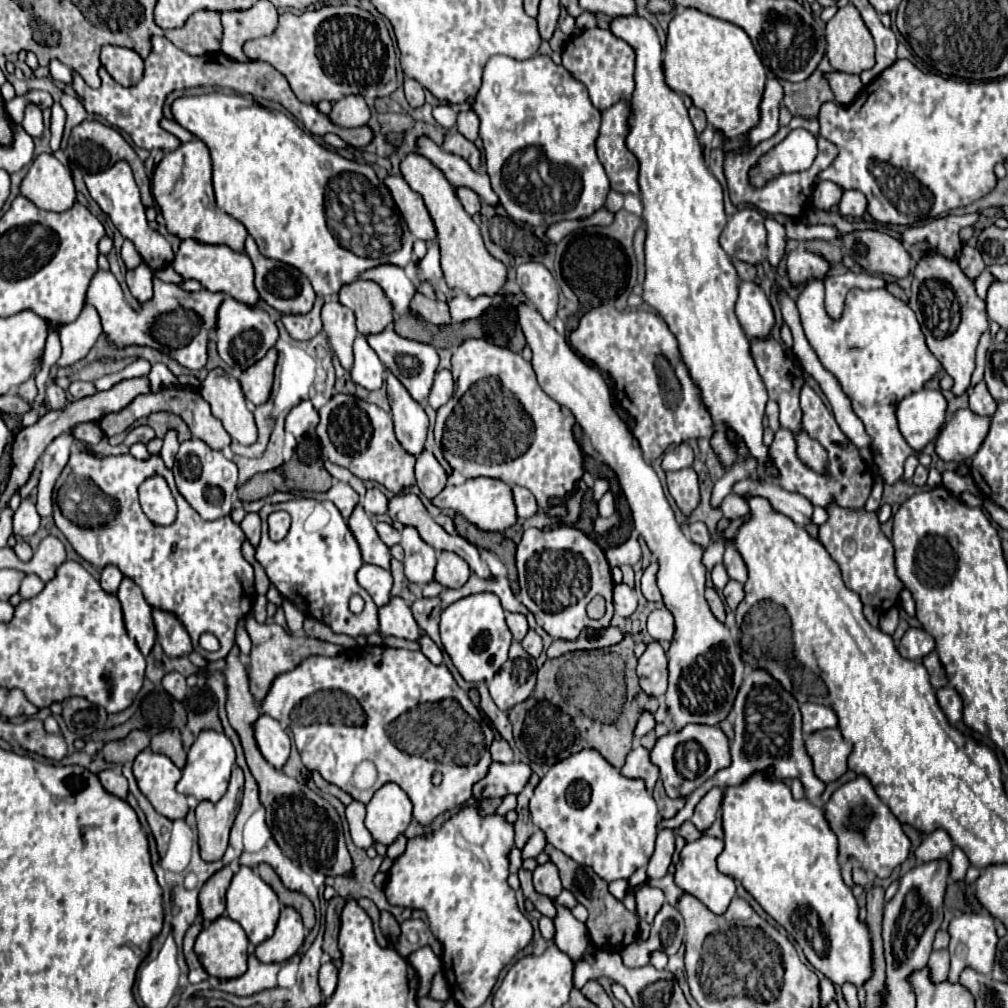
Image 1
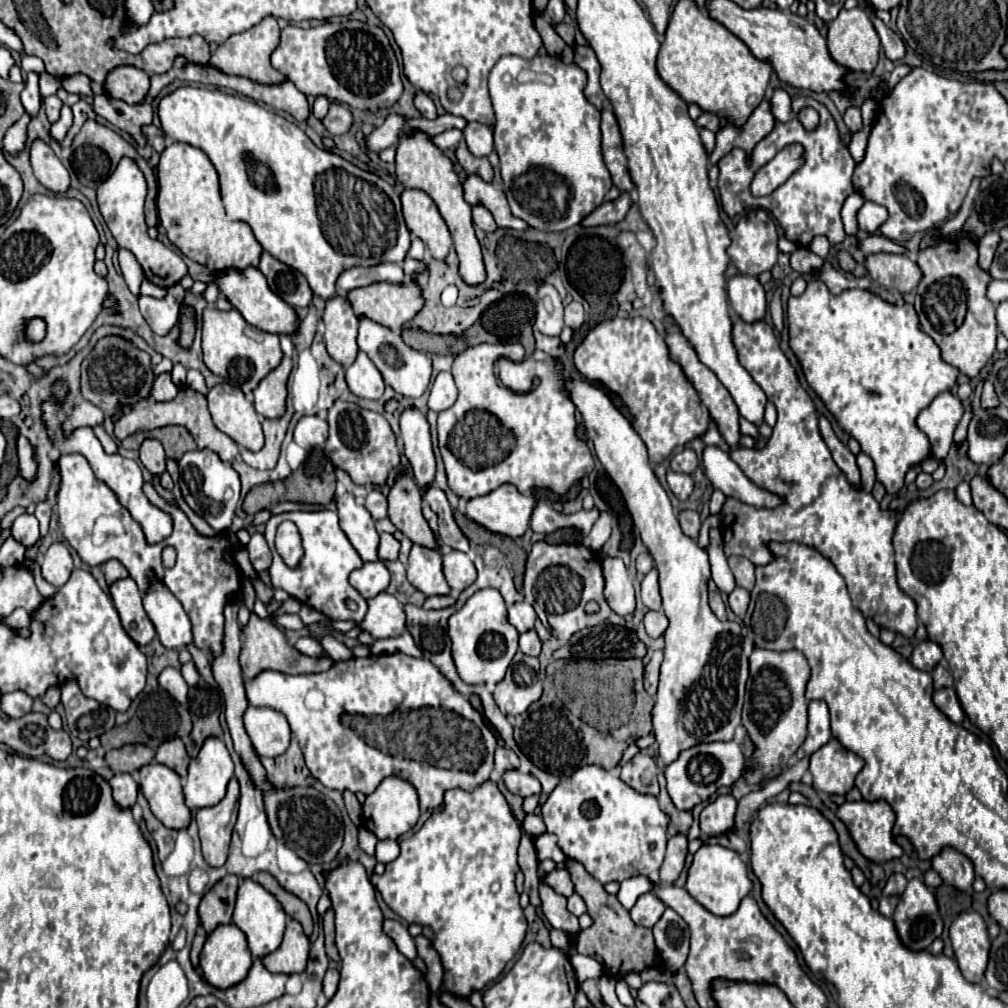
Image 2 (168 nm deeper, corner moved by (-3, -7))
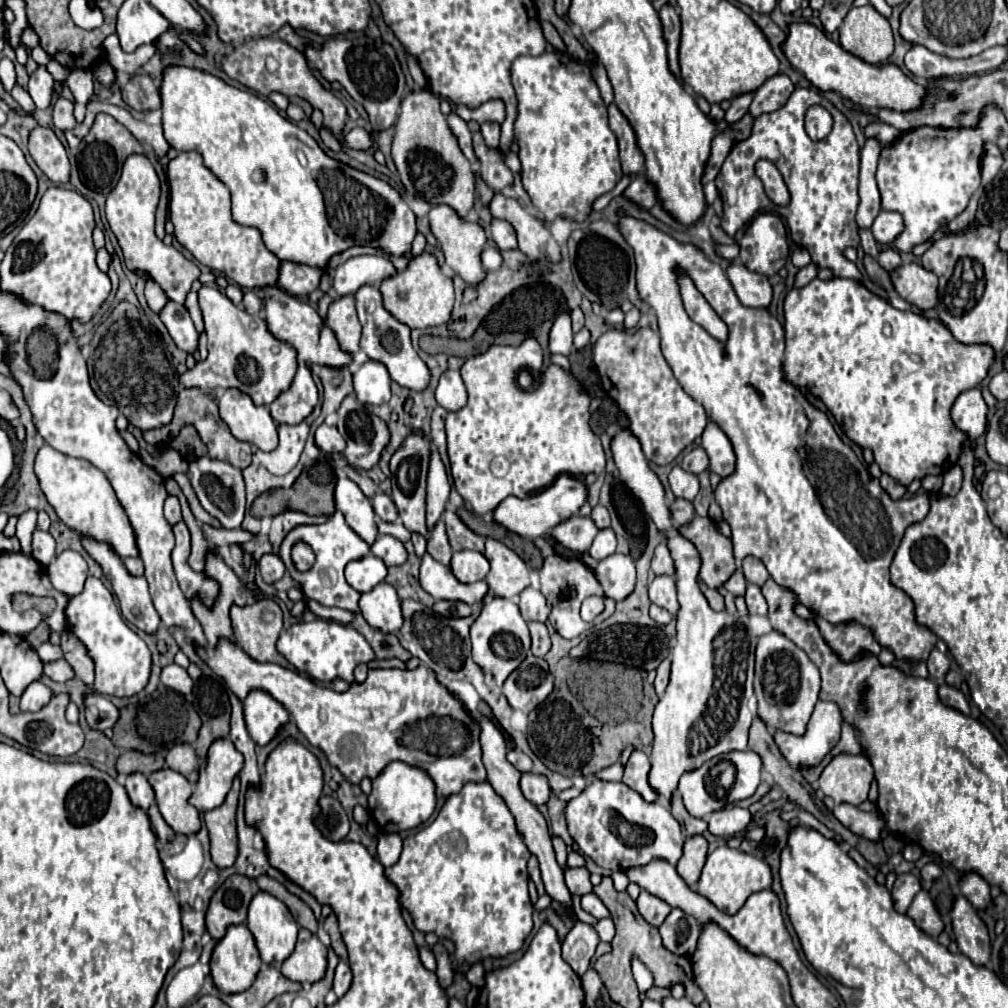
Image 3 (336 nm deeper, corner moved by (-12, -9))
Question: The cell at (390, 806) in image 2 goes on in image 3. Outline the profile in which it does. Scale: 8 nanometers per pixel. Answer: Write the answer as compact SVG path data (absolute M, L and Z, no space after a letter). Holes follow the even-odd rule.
M394 761L372 781L368 809L374 823L378 825L382 833L398 833L398 831L416 829L418 825L428 821L428 817L434 813L434 807L436 807L434 783L422 769Z

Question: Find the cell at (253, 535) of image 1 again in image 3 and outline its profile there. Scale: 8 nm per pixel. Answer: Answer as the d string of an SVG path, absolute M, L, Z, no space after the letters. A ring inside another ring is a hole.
M266 553L266 555L262 555L262 559L258 561L258 567L260 567L262 579L264 579L266 583L278 581L278 579L284 575L284 571L286 571L282 559L280 559L276 553Z

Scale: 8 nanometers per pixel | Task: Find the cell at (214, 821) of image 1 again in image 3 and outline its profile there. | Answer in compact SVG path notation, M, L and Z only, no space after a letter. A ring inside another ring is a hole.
M237 776L226 801L204 815L210 833L210 853L216 867L232 867L238 857L238 837L236 830L236 810L240 794L240 779Z

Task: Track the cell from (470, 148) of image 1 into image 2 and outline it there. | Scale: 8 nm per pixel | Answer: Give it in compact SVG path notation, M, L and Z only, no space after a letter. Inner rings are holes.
M461 139L457 147L457 161L469 175L479 175L483 181L493 181L493 167L487 157L475 157L469 153L467 143Z

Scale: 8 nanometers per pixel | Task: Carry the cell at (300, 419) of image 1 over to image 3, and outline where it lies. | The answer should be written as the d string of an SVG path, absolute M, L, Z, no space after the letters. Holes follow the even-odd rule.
M322 423L316 433L314 433L314 441L316 441L316 447L326 451L326 453L334 453L334 451L342 451L346 447L342 435L338 433L336 427L328 427L326 423Z

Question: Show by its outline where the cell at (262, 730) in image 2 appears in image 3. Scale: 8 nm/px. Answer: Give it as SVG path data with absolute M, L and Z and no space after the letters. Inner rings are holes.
M252 691L244 701L244 719L252 741L264 747L276 737L278 729L290 721L290 715L268 693Z

